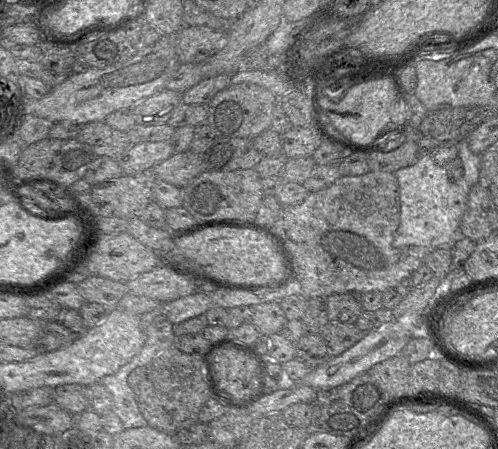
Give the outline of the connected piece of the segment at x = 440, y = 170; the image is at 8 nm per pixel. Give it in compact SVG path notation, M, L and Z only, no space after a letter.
M467 139L459 143L458 157L464 168L464 174L458 181L452 181L449 178L445 166L439 165L434 160L432 153L422 153L414 164L395 172L400 190L400 225L394 238L395 247L425 246L429 249L451 247L460 237L459 226L467 208L469 192L479 182L481 157L470 150Z

